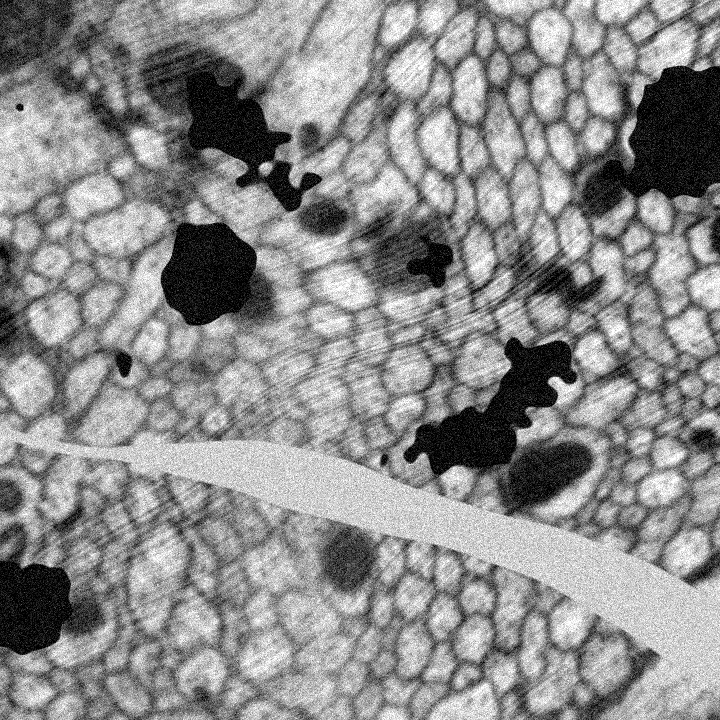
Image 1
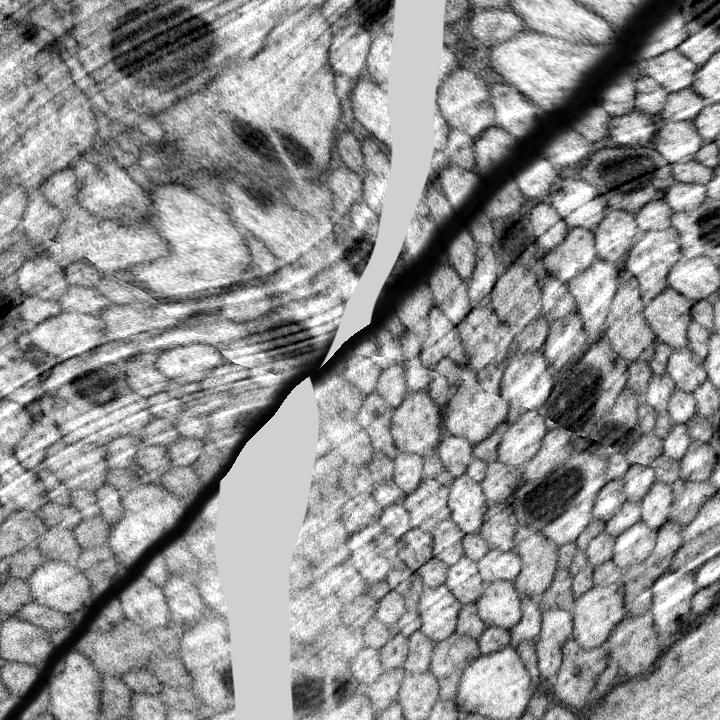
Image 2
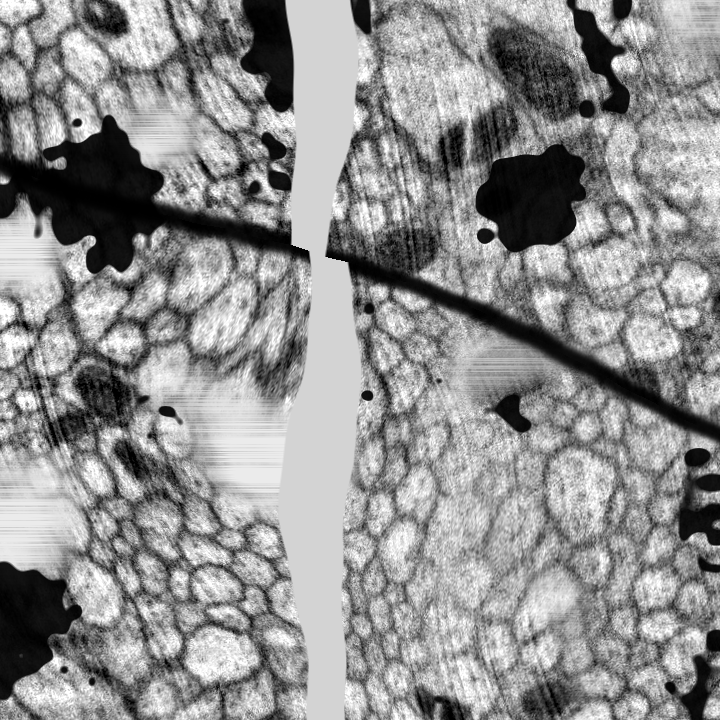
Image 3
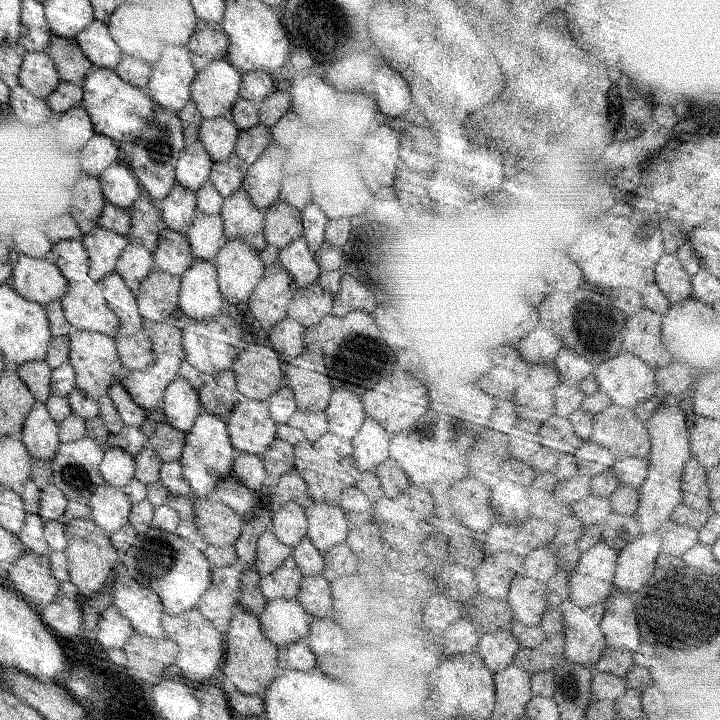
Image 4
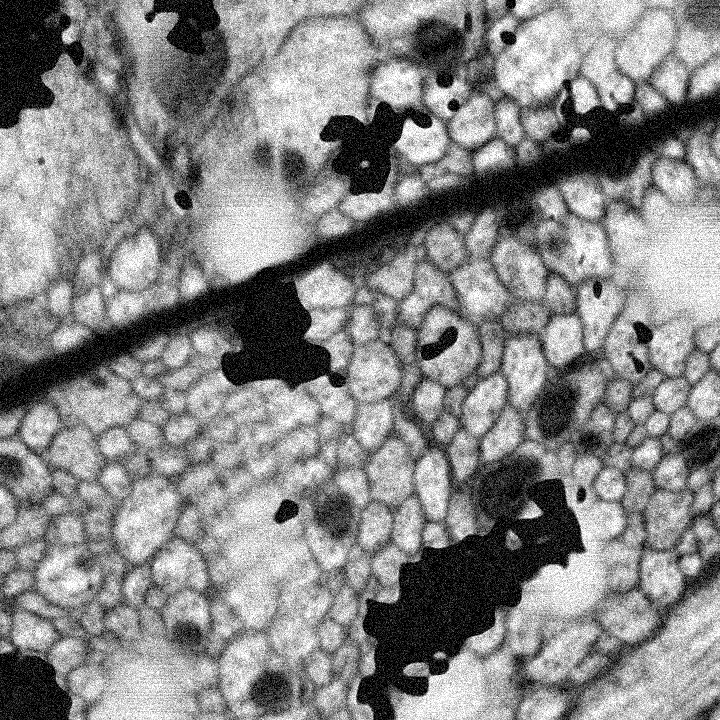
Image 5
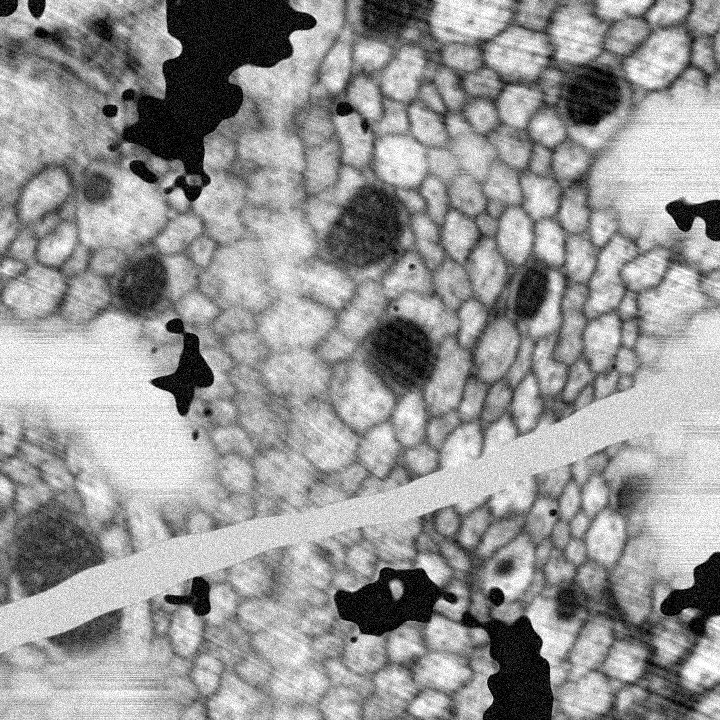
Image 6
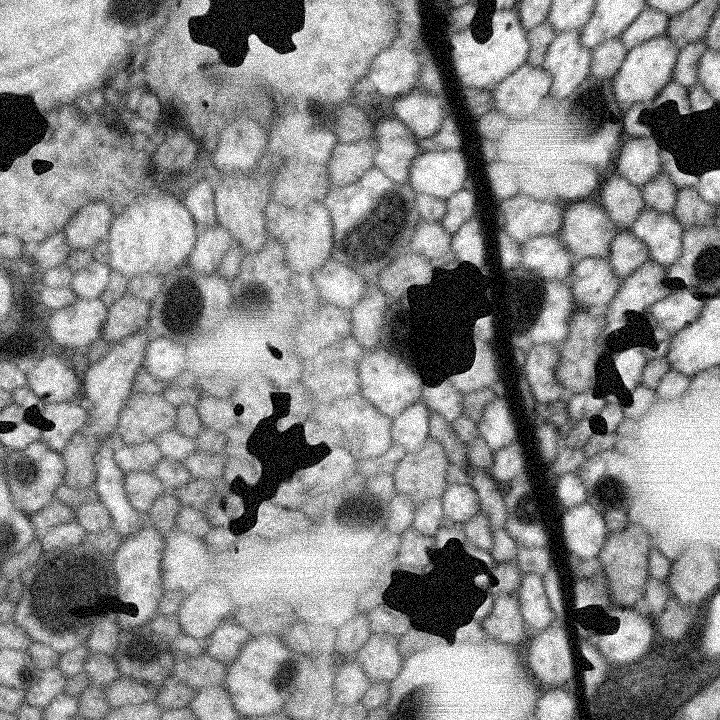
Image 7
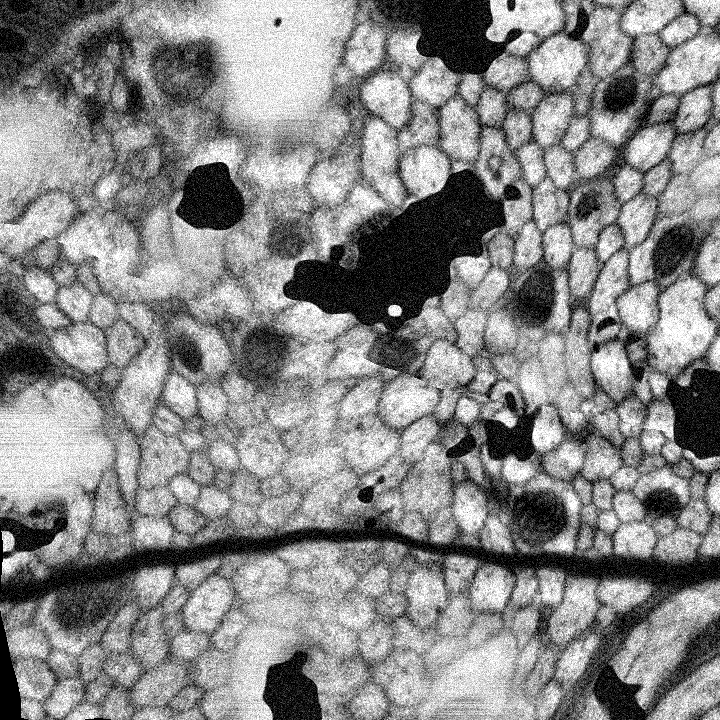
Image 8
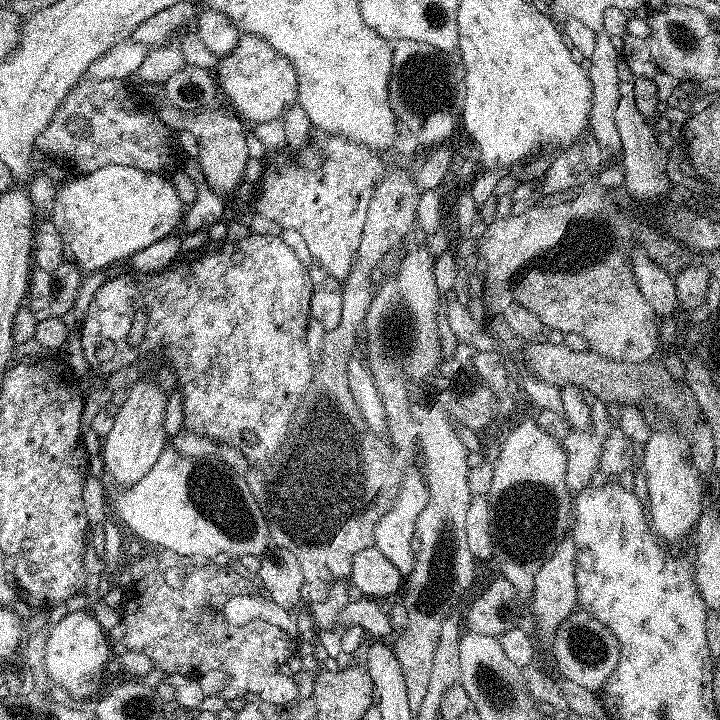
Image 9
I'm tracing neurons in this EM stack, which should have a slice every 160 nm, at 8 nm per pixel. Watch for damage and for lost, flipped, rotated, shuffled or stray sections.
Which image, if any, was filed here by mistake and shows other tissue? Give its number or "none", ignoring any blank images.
9

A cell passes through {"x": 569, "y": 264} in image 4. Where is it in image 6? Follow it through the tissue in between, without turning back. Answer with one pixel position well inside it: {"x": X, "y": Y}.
{"x": 183, "y": 228}

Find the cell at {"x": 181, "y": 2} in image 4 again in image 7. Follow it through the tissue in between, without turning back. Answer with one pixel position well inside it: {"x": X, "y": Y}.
{"x": 574, "y": 6}

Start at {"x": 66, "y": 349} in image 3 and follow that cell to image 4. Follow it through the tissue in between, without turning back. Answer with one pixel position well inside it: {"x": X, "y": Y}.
{"x": 130, "y": 341}

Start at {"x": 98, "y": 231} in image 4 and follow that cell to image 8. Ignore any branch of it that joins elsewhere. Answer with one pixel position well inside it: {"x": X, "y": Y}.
{"x": 639, "y": 214}

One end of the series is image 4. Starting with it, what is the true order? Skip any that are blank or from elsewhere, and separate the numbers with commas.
4, 6, 7, 8, 1, 5, 2, 3

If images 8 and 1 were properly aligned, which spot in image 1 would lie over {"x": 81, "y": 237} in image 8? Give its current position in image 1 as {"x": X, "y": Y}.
{"x": 111, "y": 213}

